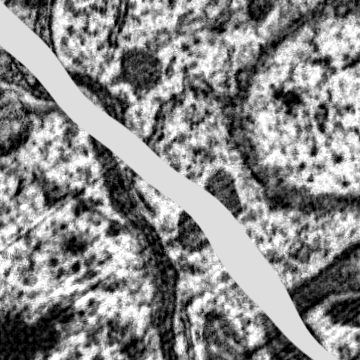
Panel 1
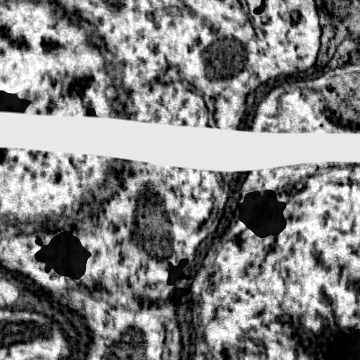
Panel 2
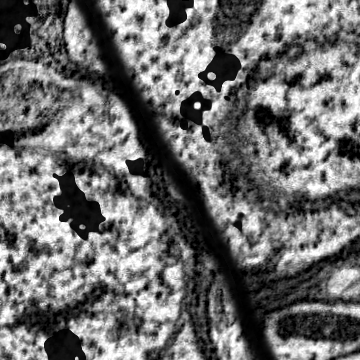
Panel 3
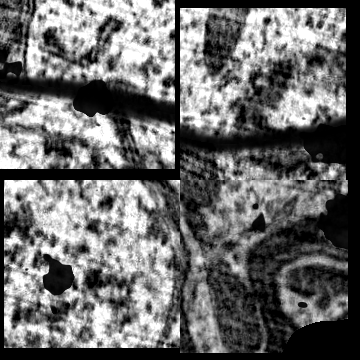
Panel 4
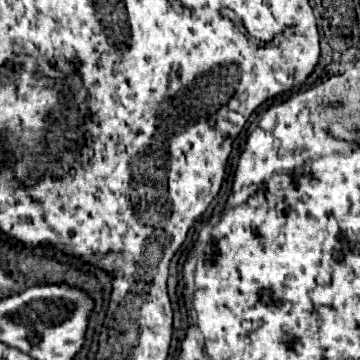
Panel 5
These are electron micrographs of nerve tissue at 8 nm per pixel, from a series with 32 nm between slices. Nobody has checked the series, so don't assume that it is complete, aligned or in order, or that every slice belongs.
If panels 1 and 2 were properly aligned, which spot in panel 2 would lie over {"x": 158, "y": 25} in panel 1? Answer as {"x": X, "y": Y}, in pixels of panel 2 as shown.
{"x": 208, "y": 8}

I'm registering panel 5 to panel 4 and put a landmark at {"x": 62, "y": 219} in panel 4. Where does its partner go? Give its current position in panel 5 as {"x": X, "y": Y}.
{"x": 305, "y": 244}

